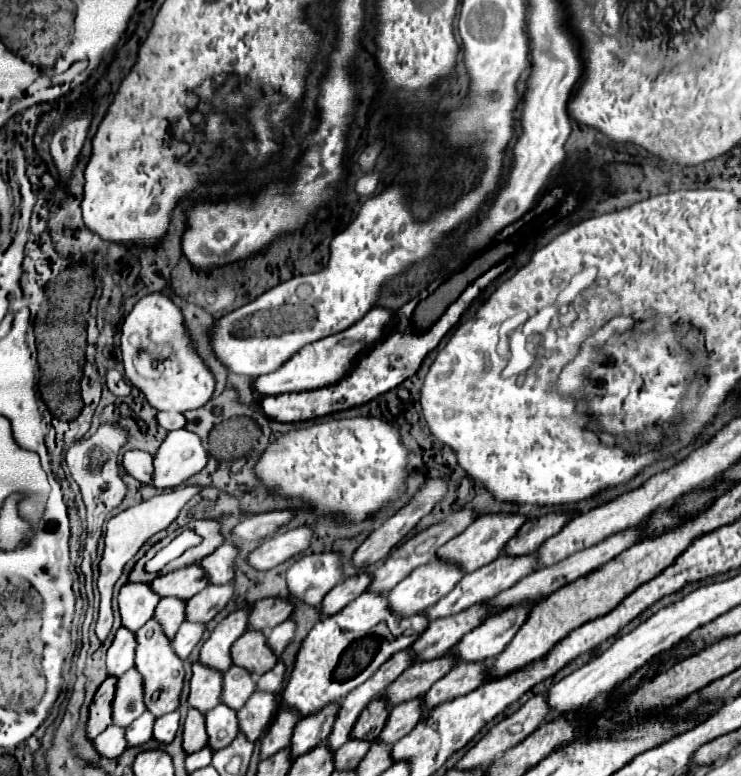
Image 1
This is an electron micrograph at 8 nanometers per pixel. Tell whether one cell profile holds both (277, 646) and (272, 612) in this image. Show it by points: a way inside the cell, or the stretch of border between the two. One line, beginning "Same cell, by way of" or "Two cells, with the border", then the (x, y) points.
Two cells, with the border (265, 634), (268, 631), (271, 631), (273, 628), (275, 628), (275, 626), (279, 626), (280, 623), (283, 623), (285, 622), (285, 620), (290, 619)

